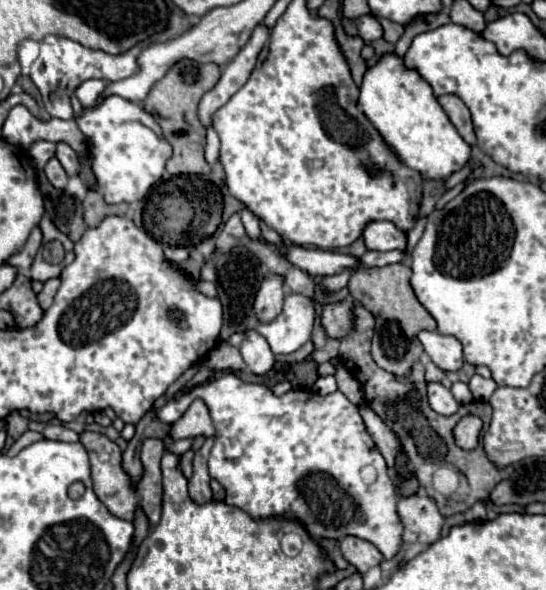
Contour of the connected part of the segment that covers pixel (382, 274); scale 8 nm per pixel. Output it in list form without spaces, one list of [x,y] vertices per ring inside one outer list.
[[[406,263],[376,267],[376,269],[358,269],[350,281],[350,295],[364,305],[376,317],[376,333],[372,337],[372,357],[384,371],[390,371],[400,377],[408,377],[414,363],[420,361],[424,353],[418,333],[420,331],[436,331],[436,321],[432,315],[420,305],[410,285],[412,269]]]

